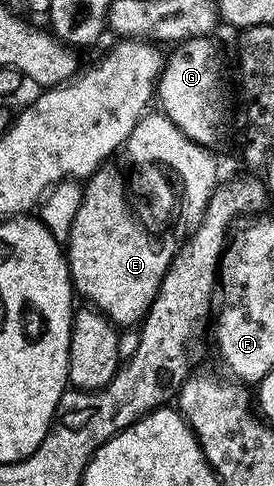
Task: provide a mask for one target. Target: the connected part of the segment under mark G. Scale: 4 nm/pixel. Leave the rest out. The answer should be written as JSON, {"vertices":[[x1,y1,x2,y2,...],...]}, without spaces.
{"vertices":[[210,36,191,37,174,46,175,54,166,58,163,73,157,86,157,101,163,104,162,112,188,137,199,145,213,146,219,137,219,128,227,117,227,97,223,94,223,69,219,66,219,49]]}

